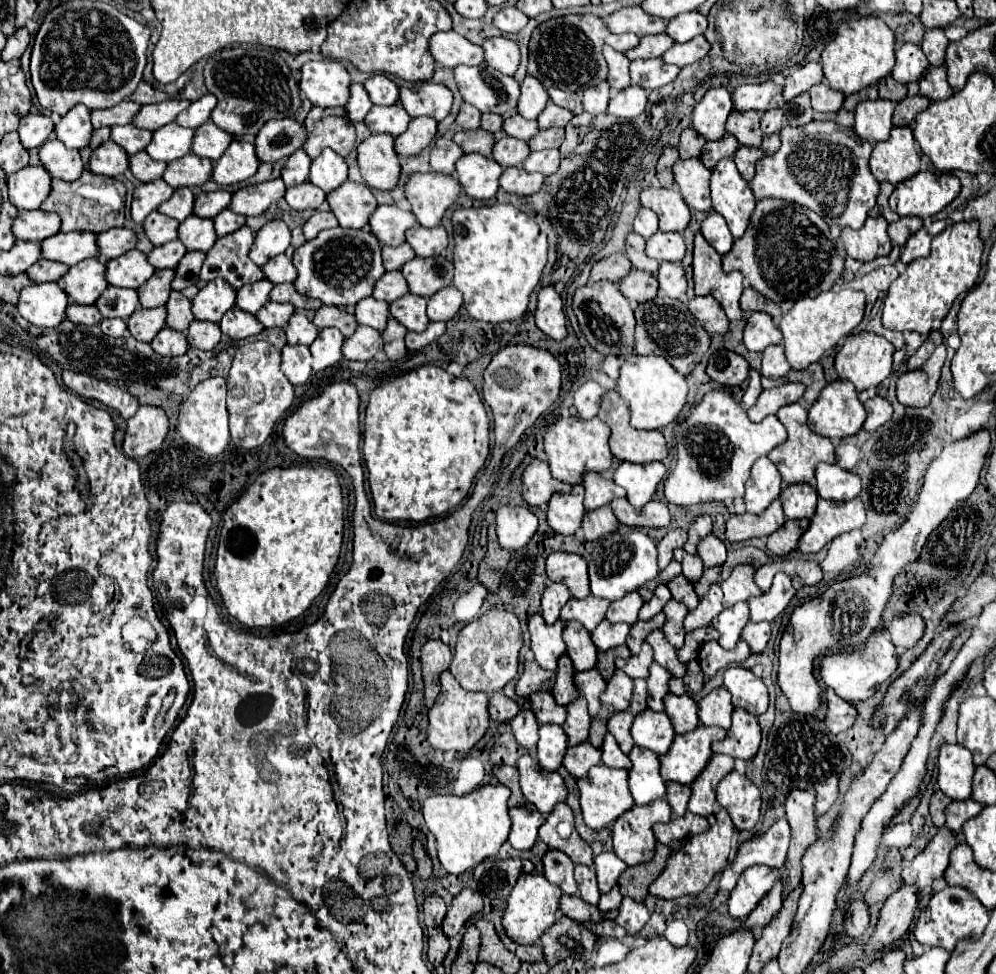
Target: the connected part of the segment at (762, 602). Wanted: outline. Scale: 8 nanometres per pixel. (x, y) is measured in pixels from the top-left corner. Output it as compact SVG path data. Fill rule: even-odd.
M776 573L772 587L766 593L746 601L750 607L750 621L774 621L790 603L794 593L792 579L786 573Z

